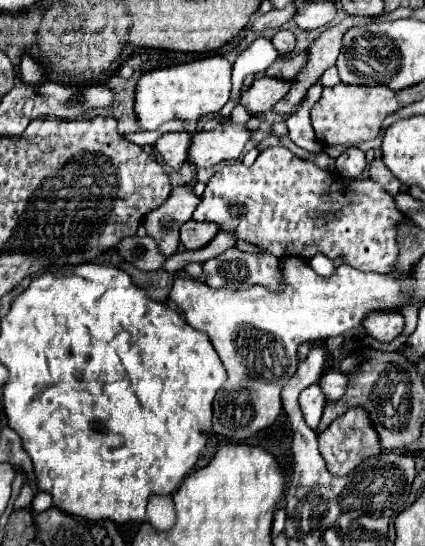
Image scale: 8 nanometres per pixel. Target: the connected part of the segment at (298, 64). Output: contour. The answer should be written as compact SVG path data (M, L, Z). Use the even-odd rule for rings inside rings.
M308 50L292 54L292 56L280 56L266 72L264 76L268 78L278 78L278 80L294 80L308 64Z

